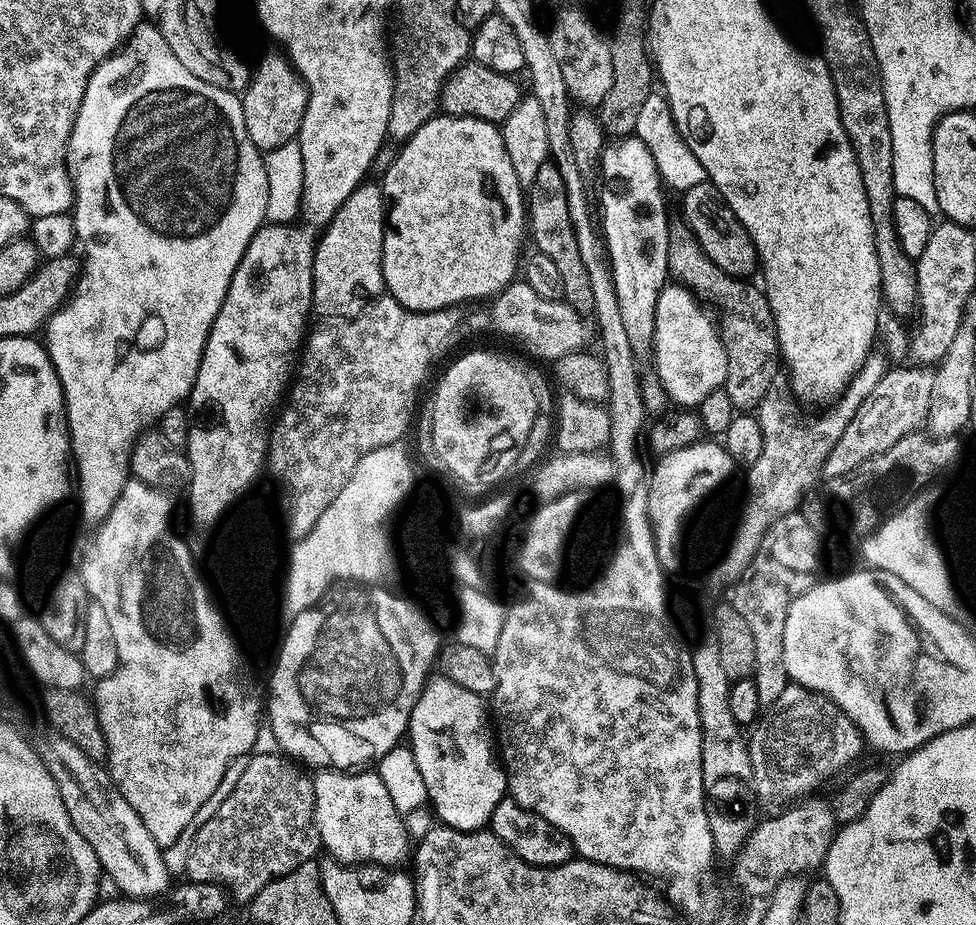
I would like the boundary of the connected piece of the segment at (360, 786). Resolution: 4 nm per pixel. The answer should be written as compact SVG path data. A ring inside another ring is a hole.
M320 770L315 773L312 789L316 799L316 829L323 851L331 859L349 866L365 862L400 866L407 856L409 859L410 837L405 817L395 809L376 770Z

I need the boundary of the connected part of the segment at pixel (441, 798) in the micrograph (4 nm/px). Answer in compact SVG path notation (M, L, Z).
M437 674L420 688L420 697L416 699L408 718L406 740L418 771L425 779L427 803L441 825L463 832L483 829L492 819L494 806L498 806L508 792L508 777L504 775L501 761L494 755L494 732L491 727L484 728L484 716L486 720L486 700L483 695L471 692L443 674Z

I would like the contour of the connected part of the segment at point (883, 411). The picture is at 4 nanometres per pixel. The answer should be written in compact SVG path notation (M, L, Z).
M906 366L893 367L896 368L893 372L885 371L864 404L855 408L850 426L846 426L842 438L838 438L834 450L830 450L830 458L826 458L825 477L854 473L867 459L890 450L899 439L925 427L930 410L930 388L934 383L933 369L928 366L902 367Z

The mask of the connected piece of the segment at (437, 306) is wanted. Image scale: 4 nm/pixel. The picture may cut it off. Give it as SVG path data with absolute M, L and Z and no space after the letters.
M437 114L427 120L409 140L403 141L404 149L393 155L391 164L383 173L382 187L387 200L386 227L384 230L384 253L382 270L387 295L394 297L403 308L412 312L437 312L443 308L464 306L467 300L484 300L495 297L513 283L518 276L518 261L521 259L520 239L526 236L526 196L514 174L510 154L506 154L503 131L493 121L479 120L473 116L449 116Z

